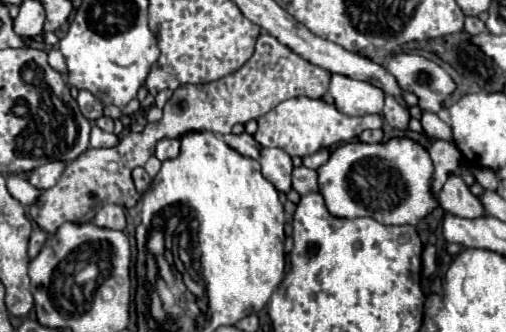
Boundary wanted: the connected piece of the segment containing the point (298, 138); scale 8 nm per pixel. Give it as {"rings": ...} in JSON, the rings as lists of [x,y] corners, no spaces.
{"rings":[[[293,97],[283,103],[279,103],[275,109],[271,109],[267,115],[257,119],[259,129],[253,135],[255,141],[261,147],[279,147],[291,157],[305,157],[321,147],[335,147],[341,143],[347,143],[355,139],[365,129],[379,129],[383,125],[383,119],[375,115],[363,115],[363,117],[349,117],[341,113],[335,105],[329,105],[323,99],[311,99],[311,97]]]}

